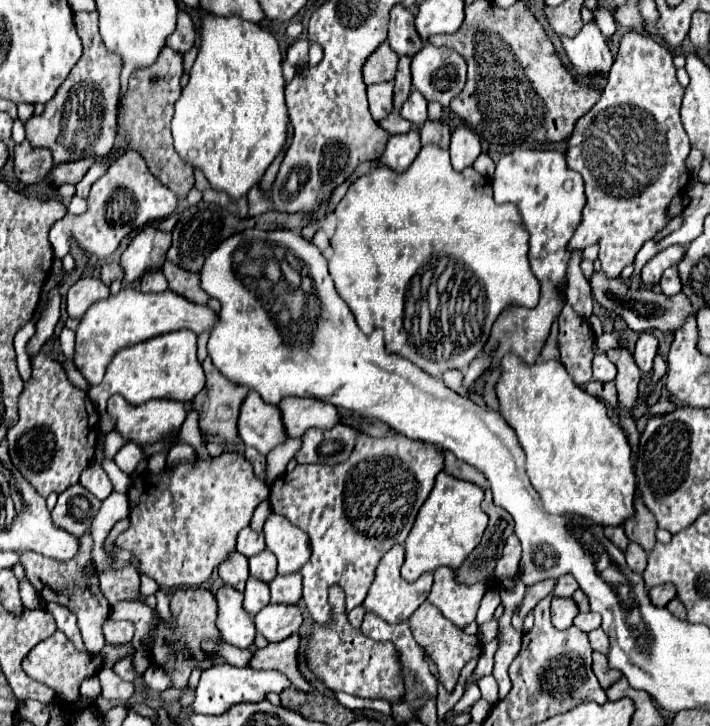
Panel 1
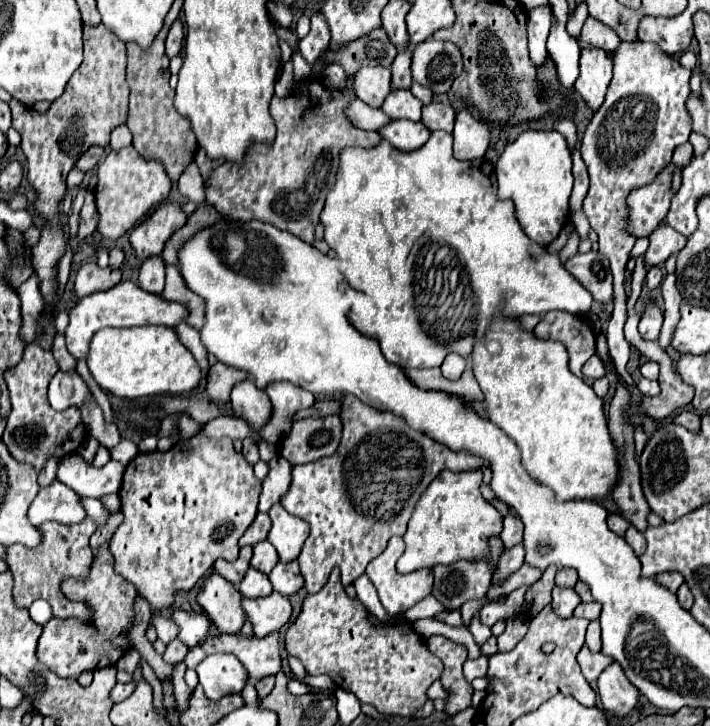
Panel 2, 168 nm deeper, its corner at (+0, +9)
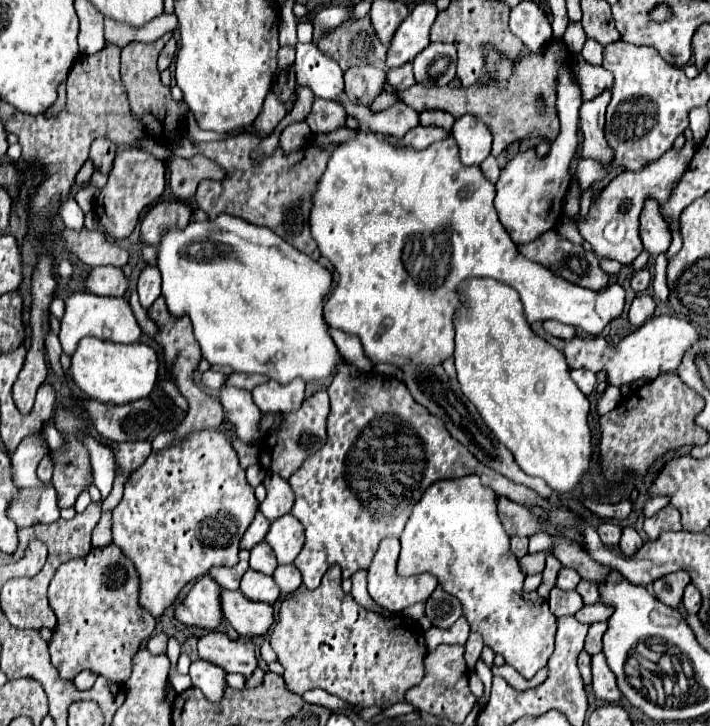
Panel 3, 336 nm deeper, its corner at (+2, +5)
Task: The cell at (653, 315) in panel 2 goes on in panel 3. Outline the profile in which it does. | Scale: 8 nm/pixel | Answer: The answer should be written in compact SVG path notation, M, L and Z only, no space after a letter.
M638 295L638 297L632 301L630 311L628 311L630 323L632 323L632 325L642 325L644 321L648 321L648 319L654 315L654 307L656 307L656 303L654 303L652 295Z

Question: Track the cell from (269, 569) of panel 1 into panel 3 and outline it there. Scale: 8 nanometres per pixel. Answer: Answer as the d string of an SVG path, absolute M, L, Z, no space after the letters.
M266 541L258 543L258 545L250 551L250 569L260 571L260 573L264 573L264 575L272 575L276 567L278 567L276 555L274 555L272 547L270 547Z

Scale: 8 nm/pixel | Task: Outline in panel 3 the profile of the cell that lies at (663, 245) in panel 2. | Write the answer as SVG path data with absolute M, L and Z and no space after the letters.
M646 199L644 203L644 211L640 215L640 235L642 235L644 249L654 257L666 253L670 247L672 237L660 213L660 203L656 199Z

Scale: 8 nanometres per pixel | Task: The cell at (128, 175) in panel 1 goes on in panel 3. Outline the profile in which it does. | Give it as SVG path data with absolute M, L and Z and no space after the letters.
M124 149L116 155L114 159L114 167L108 175L108 183L104 185L104 189L98 195L98 217L100 217L100 225L104 227L106 235L114 237L114 239L124 239L132 233L132 229L138 223L140 213L152 205L166 187L166 165L156 159L154 155L146 153L144 149Z

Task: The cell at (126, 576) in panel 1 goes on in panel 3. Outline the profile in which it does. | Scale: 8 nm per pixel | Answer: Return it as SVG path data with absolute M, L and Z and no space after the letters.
M110 543L106 547L94 547L82 559L62 563L50 581L48 601L58 617L58 625L50 641L50 659L60 675L64 679L74 679L80 671L90 669L110 681L126 683L132 671L132 655L154 631L154 617L138 603L138 571L134 571L134 563L122 555L122 549Z

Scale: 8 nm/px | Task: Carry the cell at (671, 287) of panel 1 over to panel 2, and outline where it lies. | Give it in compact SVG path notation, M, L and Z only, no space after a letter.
M650 267L648 275L646 275L646 285L648 285L650 289L656 289L656 287L660 287L662 279L664 279L662 269L660 269L660 267Z

